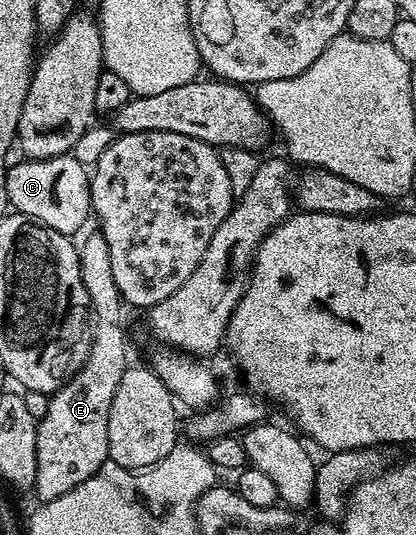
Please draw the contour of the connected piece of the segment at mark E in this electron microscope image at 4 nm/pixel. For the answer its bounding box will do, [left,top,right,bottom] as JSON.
[35,231,130,502]

